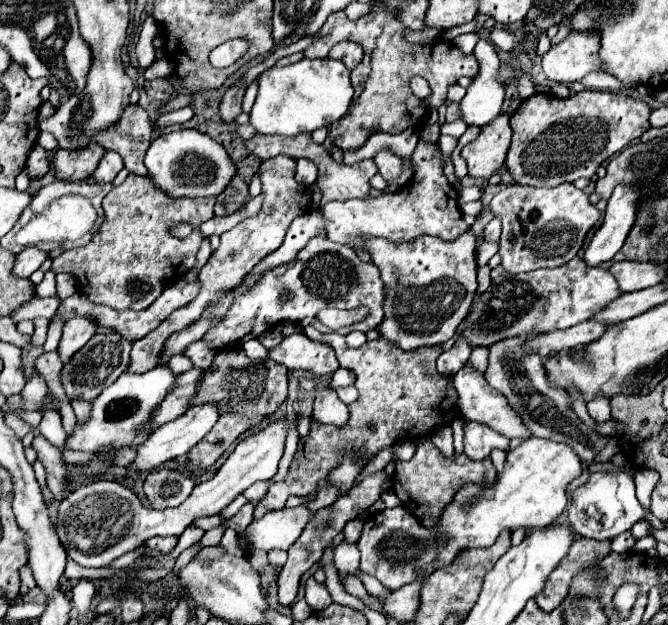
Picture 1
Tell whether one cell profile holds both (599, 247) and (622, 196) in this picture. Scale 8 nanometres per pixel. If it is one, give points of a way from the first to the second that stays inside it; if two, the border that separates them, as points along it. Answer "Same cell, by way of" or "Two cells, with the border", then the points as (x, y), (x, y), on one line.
Same cell, by way of (614, 222)

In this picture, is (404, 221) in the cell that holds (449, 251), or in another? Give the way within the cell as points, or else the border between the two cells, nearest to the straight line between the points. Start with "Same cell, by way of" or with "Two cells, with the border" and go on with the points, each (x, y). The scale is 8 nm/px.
Two cells, with the border (401, 243), (408, 243), (410, 240), (415, 240), (418, 236), (423, 235), (437, 236), (442, 240), (449, 241), (455, 240), (460, 235)

